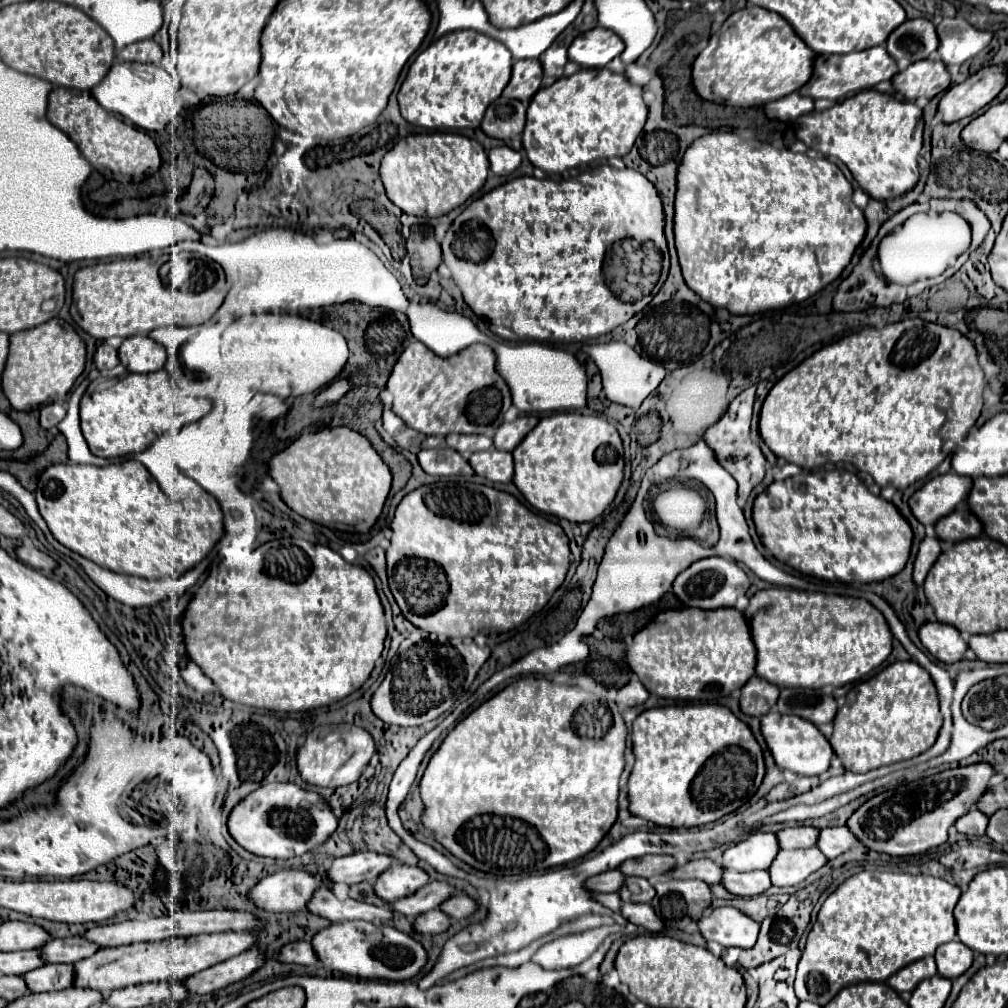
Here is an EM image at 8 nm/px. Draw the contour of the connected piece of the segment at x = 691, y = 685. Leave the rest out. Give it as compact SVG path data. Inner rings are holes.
M719 607L719 609L669 609L661 611L651 623L647 623L633 637L633 645L627 649L629 667L637 673L645 689L653 695L675 699L675 701L713 701L717 697L725 697L735 689L741 689L753 675L757 663L757 649L753 643L751 627L743 611L735 607Z

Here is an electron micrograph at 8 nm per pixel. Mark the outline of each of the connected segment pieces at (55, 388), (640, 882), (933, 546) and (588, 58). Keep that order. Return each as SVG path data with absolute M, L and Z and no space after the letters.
M53 317L41 327L11 335L9 359L3 371L3 391L19 411L33 411L39 405L65 401L77 377L85 369L85 343L67 321Z
M625 877L621 891L617 893L623 903L649 903L655 895L655 889L643 877Z
M927 535L919 547L917 559L915 559L915 571L913 571L913 581L917 585L923 585L929 569L933 567L933 563L937 561L937 557L941 555L941 539L937 535Z
M597 27L579 35L569 47L569 61L579 63L581 67L603 69L609 61L619 57L625 51L625 43L617 37L617 33Z

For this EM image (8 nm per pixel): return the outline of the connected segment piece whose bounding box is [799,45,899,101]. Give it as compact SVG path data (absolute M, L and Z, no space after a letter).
M877 45L869 51L857 51L857 53L847 53L847 55L821 55L815 61L813 79L799 93L809 95L813 99L837 101L839 97L845 97L849 93L873 89L881 81L891 81L897 73L899 73L899 67L883 45Z

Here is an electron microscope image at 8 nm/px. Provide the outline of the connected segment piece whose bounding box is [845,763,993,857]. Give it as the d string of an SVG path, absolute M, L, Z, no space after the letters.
M977 763L925 777L923 783L913 781L907 787L899 785L867 799L845 825L853 837L871 851L889 853L893 857L925 853L927 849L939 847L947 841L947 829L965 815L971 805L975 805L991 775L993 767L989 763Z

